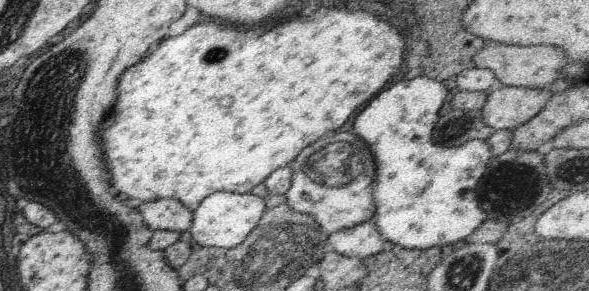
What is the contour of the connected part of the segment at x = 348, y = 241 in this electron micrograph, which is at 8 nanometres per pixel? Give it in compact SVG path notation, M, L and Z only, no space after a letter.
M373 220L339 230L331 235L330 241L336 253L362 260L380 254L386 243Z

